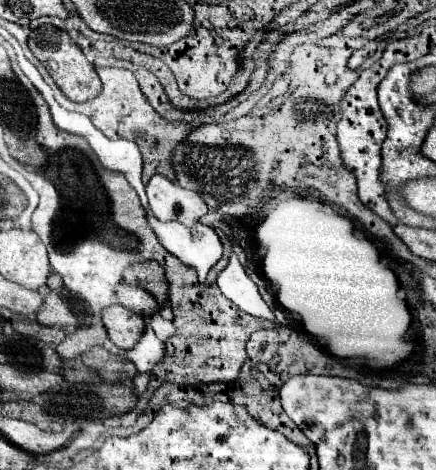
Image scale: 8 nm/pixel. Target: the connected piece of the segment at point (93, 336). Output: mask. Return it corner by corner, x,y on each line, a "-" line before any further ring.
104,325
100,327
86,327
86,329
78,329
70,335
66,335
66,339
56,347
58,355
62,359
76,359
80,357
84,351
102,345
108,339

